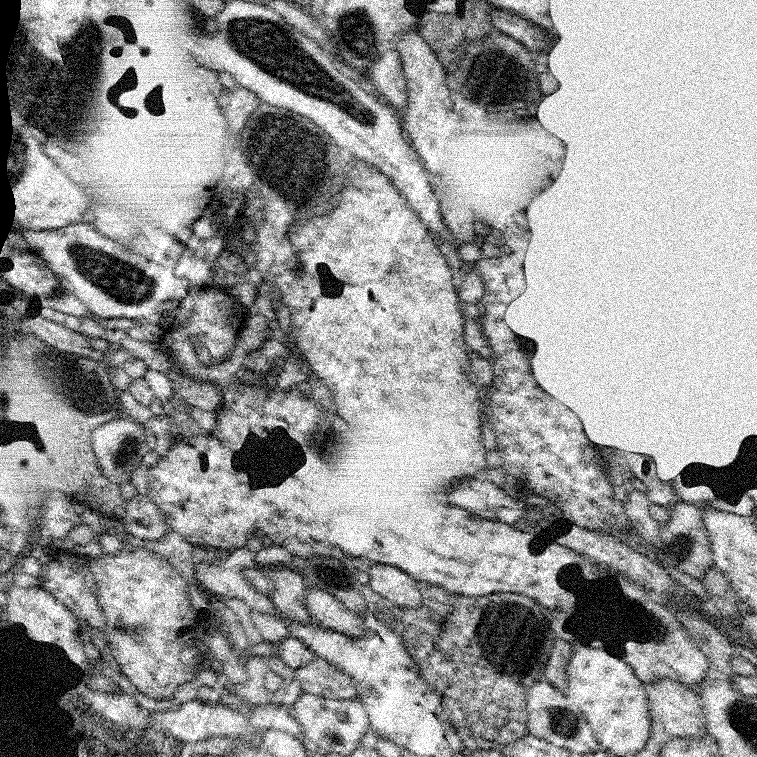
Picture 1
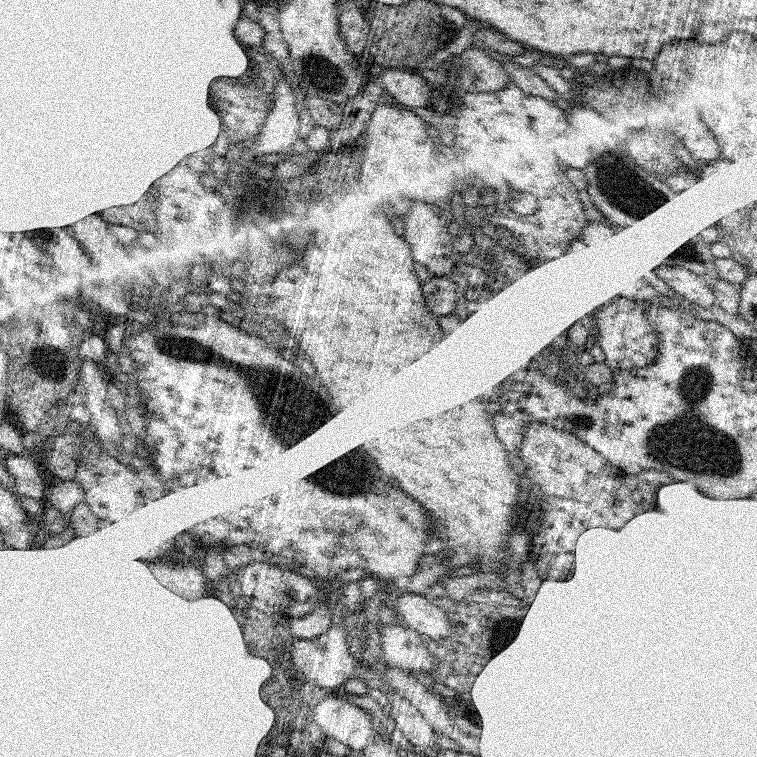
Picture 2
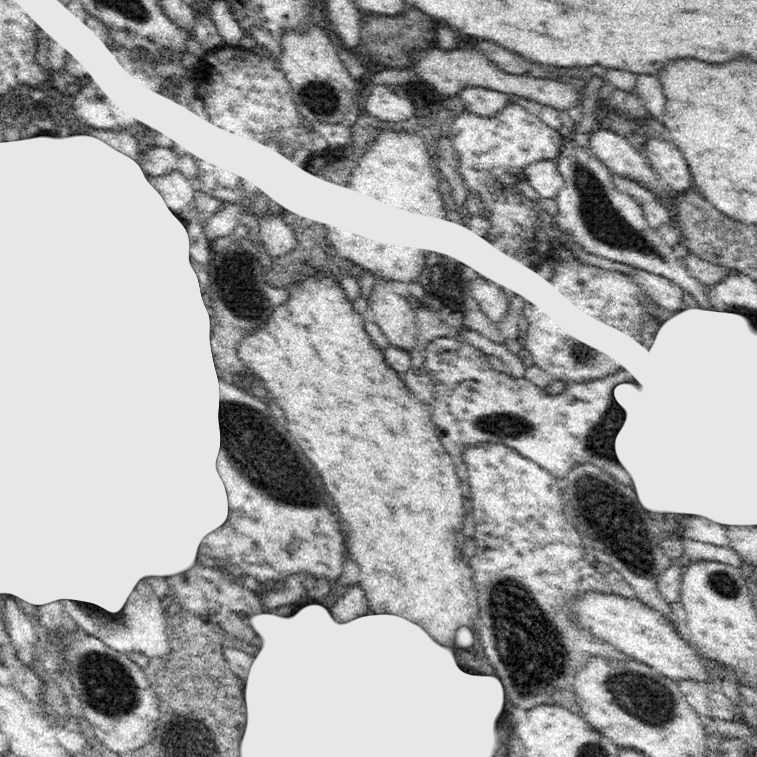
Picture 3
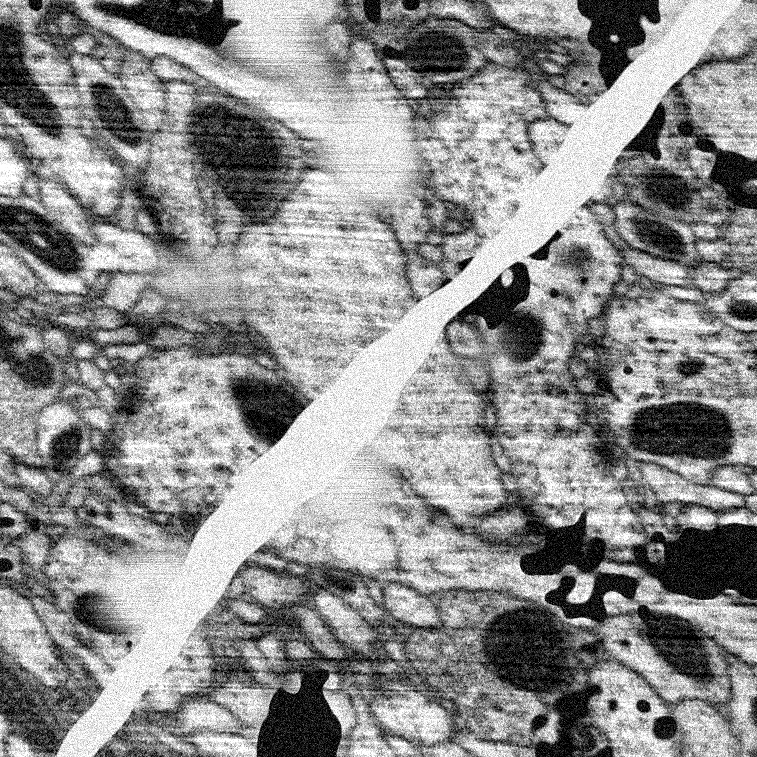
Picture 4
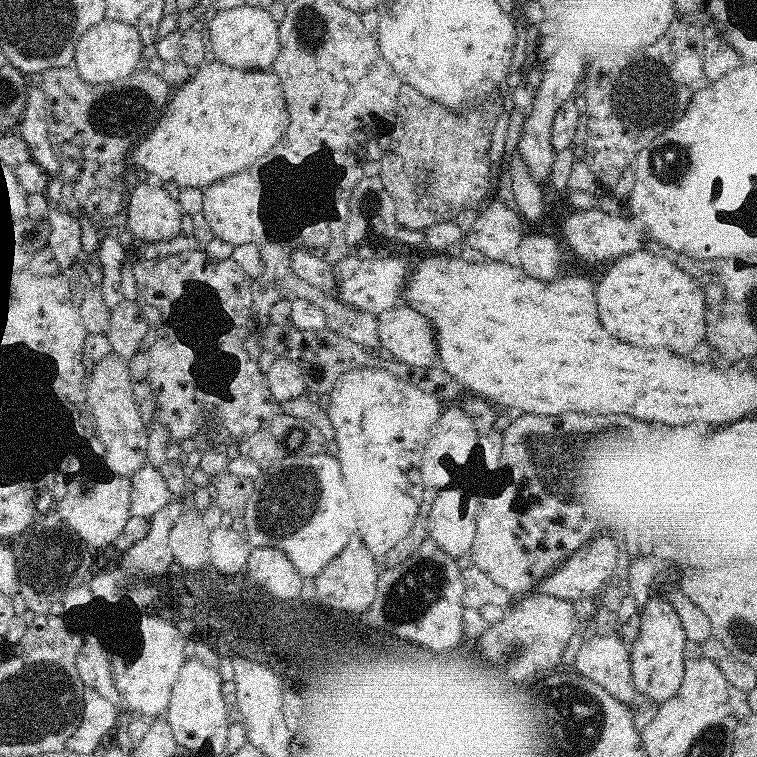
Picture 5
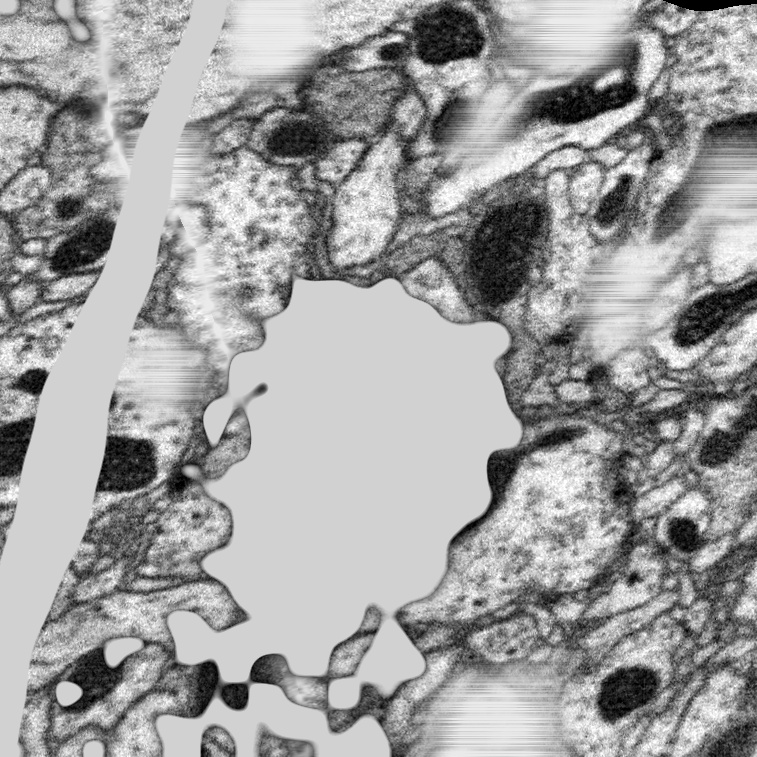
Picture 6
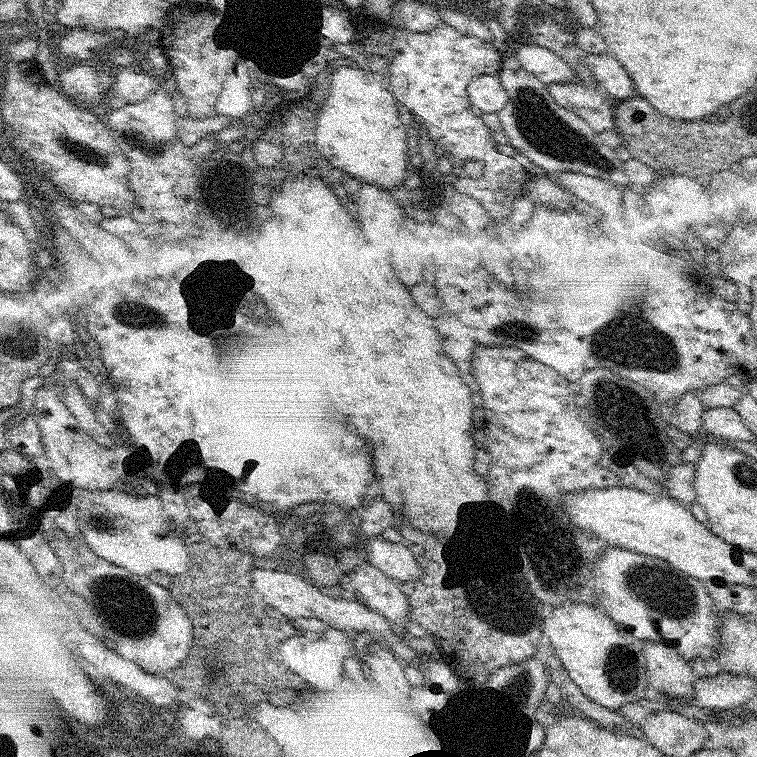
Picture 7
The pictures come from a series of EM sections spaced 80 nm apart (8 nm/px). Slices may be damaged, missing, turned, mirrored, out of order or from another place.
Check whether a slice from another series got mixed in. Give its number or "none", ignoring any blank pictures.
5

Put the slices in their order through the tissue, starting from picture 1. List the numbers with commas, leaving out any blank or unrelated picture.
1, 4, 6, 2, 7, 3

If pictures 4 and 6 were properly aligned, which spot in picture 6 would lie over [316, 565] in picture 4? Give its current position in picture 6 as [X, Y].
[470, 611]

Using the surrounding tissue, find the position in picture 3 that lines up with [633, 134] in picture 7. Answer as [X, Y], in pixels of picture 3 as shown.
[688, 227]

